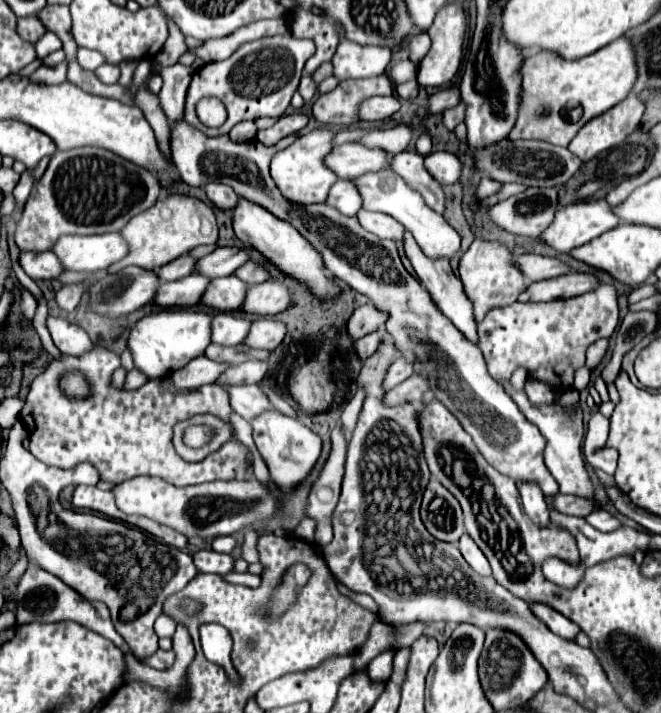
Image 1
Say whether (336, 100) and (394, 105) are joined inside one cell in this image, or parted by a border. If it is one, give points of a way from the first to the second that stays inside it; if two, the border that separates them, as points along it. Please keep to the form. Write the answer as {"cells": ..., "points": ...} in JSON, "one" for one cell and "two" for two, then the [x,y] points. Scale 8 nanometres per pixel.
{"cells":"two","points":[[361,122],[359,115],[360,106],[364,100],[367,100],[368,98],[373,98],[374,96],[388,97],[394,94]]}

